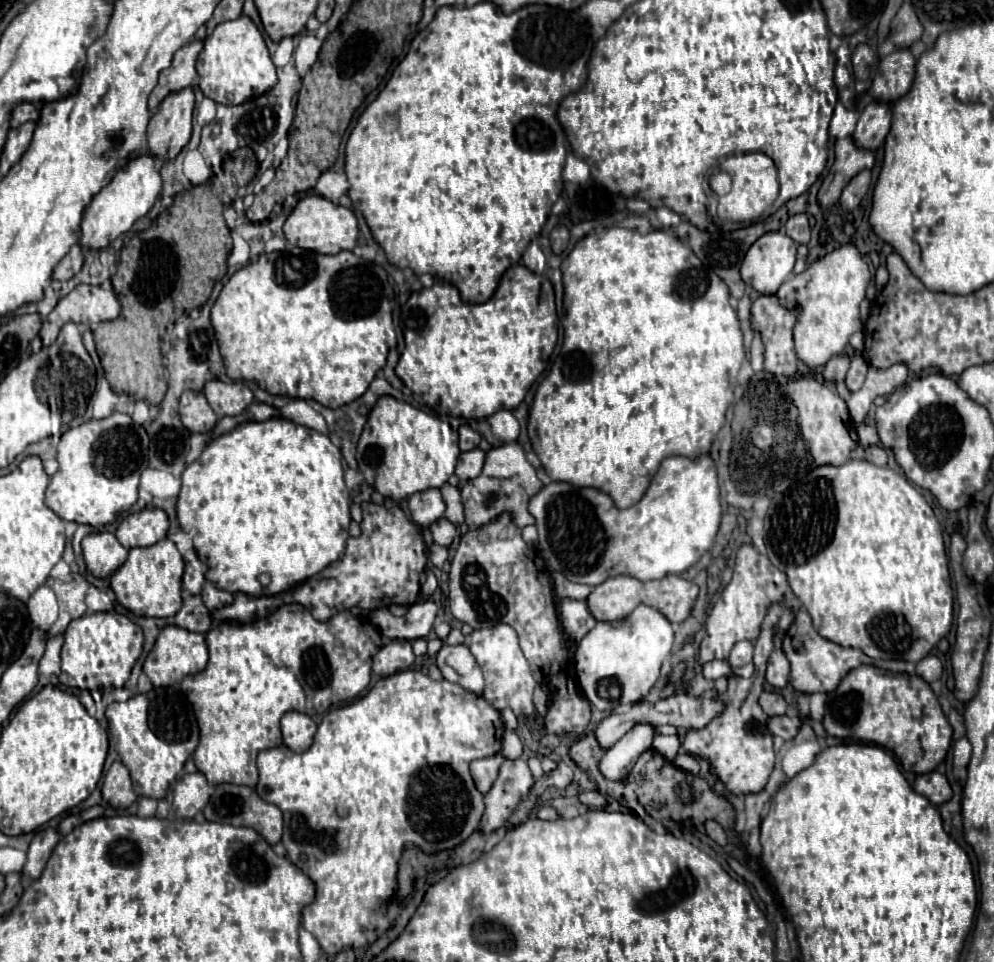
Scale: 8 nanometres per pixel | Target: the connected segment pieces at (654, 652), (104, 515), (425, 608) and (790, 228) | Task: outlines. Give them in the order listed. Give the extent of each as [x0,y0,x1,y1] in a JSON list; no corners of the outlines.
[[575,604,673,712],[45,412,149,528],[369,600,437,640],[785,214,811,244]]

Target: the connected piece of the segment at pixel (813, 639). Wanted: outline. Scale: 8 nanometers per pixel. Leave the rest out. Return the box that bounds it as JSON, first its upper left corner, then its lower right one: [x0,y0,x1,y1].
[783,610,883,694]

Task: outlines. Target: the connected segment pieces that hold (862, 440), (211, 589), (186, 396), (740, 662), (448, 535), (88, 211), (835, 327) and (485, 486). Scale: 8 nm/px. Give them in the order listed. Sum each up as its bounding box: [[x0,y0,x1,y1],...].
[[857,424,879,448],[201,582,233,610],[179,390,217,434],[729,640,753,668],[429,518,457,546],[79,156,161,250],[777,244,871,370],[461,442,541,528]]

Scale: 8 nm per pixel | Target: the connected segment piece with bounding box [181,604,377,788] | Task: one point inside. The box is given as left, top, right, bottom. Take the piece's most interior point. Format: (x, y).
(258, 671)

